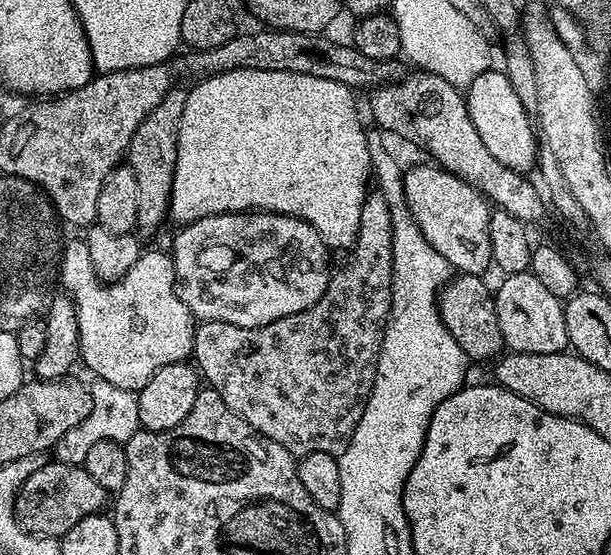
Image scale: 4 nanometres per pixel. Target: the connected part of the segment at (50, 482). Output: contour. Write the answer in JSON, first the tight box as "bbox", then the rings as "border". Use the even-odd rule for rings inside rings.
{"bbox":[16,460,109,539],"border":[[[49,460],[20,485],[16,493],[16,518],[31,534],[61,539],[66,532],[70,532],[70,528],[74,528],[74,524],[78,524],[78,520],[101,513],[107,502],[109,505],[109,491],[104,490],[83,465],[71,466]]]}

